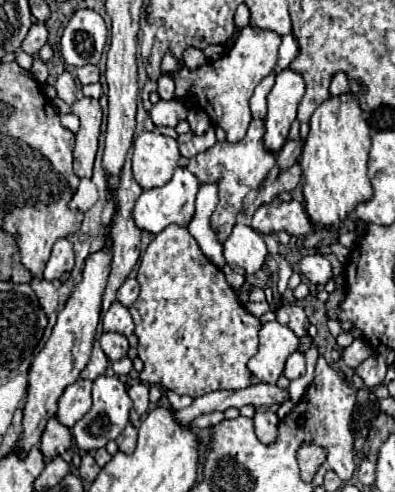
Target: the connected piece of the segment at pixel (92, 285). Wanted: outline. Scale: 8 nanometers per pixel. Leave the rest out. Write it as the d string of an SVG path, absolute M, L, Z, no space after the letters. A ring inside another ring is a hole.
M97 251L97 253L89 255L89 259L85 261L85 269L83 269L83 281L75 285L67 305L57 315L57 323L53 327L49 341L39 351L39 355L31 361L27 401L25 401L25 409L23 409L23 433L17 443L21 449L21 457L25 457L31 447L39 445L41 433L43 433L47 421L57 411L59 397L63 395L67 385L71 385L79 379L79 373L85 369L85 365L91 357L93 337L95 337L95 329L97 329L99 313L101 313L101 295L103 295L105 281L109 275L109 263L111 263L111 255L105 251Z

